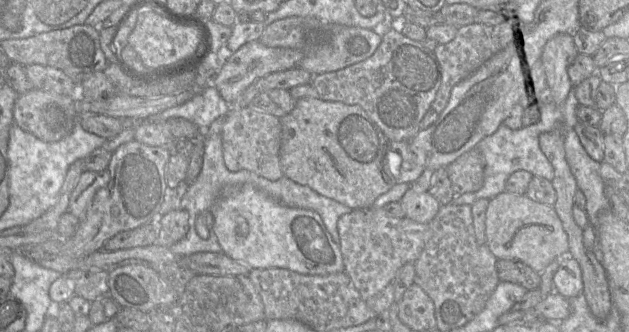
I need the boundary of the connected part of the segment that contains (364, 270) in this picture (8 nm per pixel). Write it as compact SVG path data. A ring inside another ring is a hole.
M369 207L341 216L337 225L344 271L370 309L377 315L388 312L395 304L394 281L397 272L404 264L414 263L420 256L429 224L406 217L396 218L383 208Z

